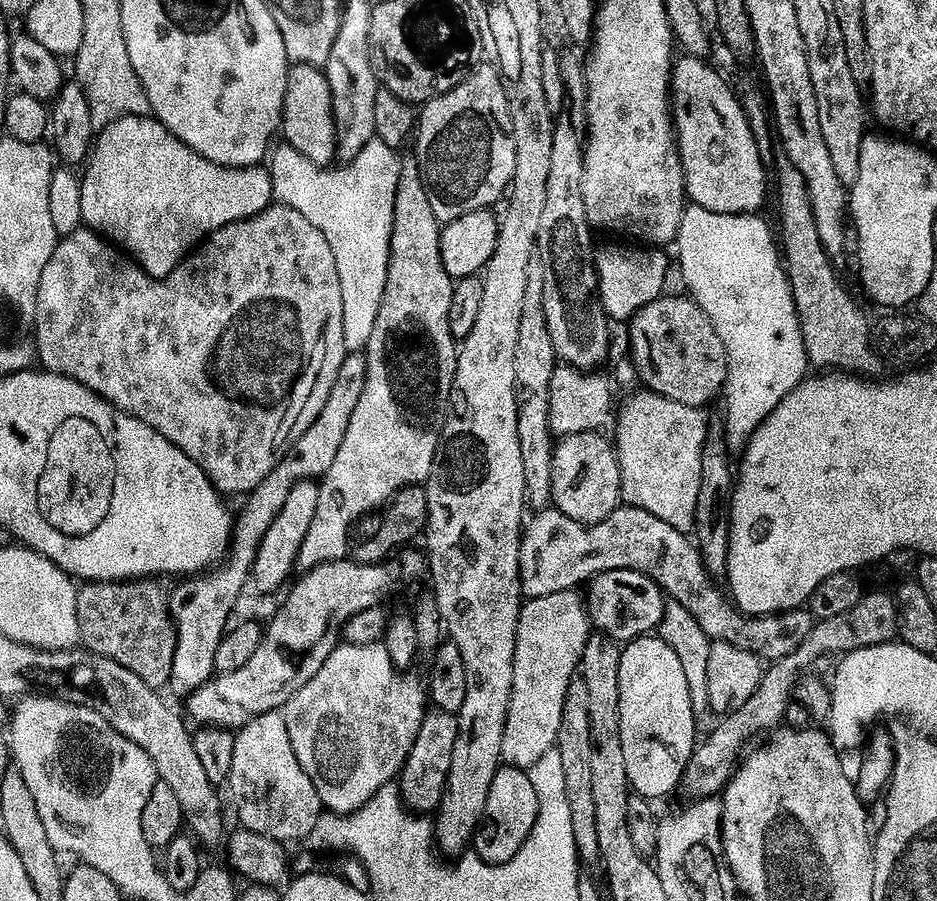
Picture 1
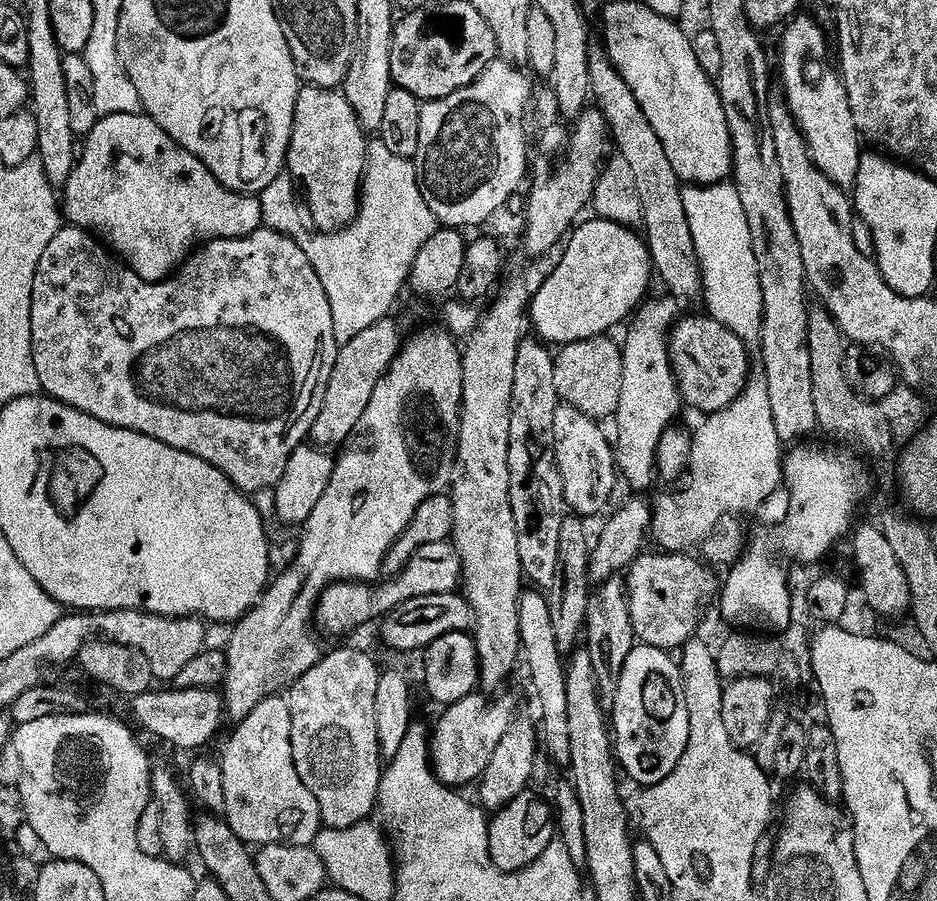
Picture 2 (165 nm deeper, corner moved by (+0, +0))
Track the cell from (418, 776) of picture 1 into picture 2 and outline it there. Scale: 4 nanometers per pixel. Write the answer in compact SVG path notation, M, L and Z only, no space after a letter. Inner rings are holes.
M473 694L441 711L444 713L436 724L436 730L430 734L430 767L444 787L460 790L463 784L475 785L484 775L494 750L508 733L509 726L518 719L515 698L504 695L497 695L493 699L497 700L491 704L487 695Z

